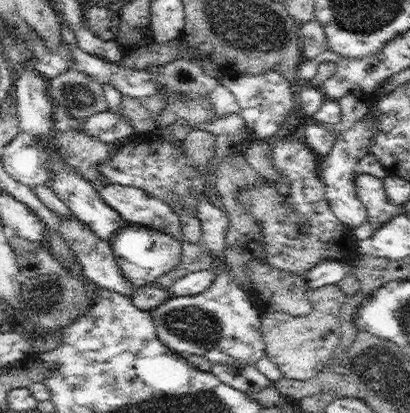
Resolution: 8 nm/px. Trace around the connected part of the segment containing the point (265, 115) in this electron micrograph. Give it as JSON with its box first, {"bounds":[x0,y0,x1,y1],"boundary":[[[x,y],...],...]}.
{"bounds":[220,70,298,141],"boundary":[[[267,70],[258,76],[251,74],[223,75],[220,76],[220,83],[235,96],[239,104],[238,114],[244,119],[245,126],[257,141],[270,140],[274,137],[281,130],[289,110],[297,105],[298,85],[290,83],[281,75],[281,72],[275,70]]]}

